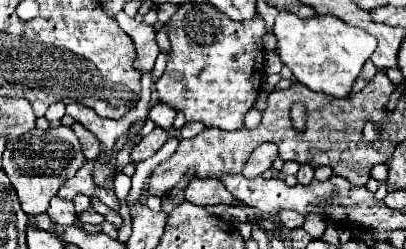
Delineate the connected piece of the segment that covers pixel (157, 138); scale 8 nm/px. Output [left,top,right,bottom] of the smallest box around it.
[131,127,167,163]

